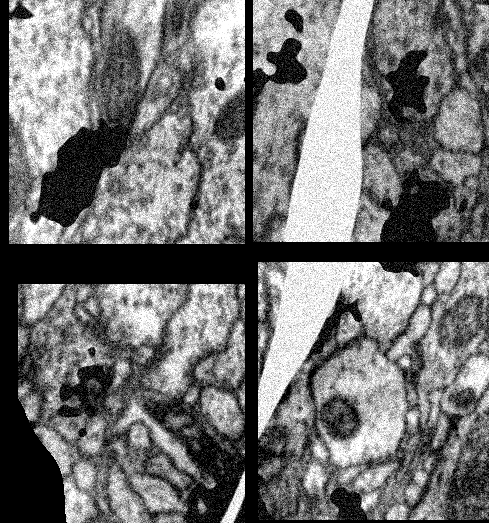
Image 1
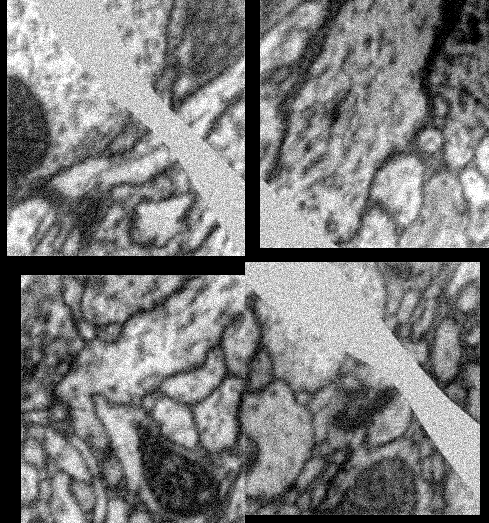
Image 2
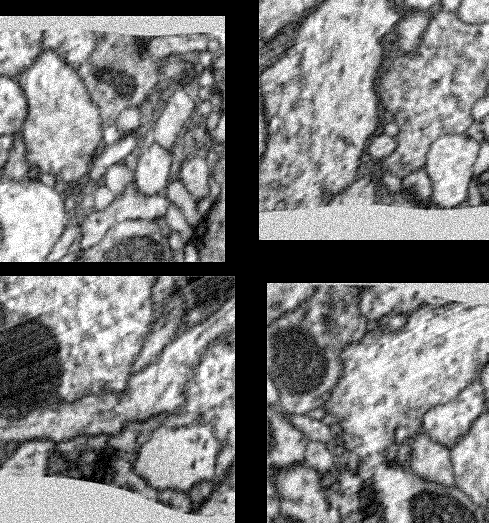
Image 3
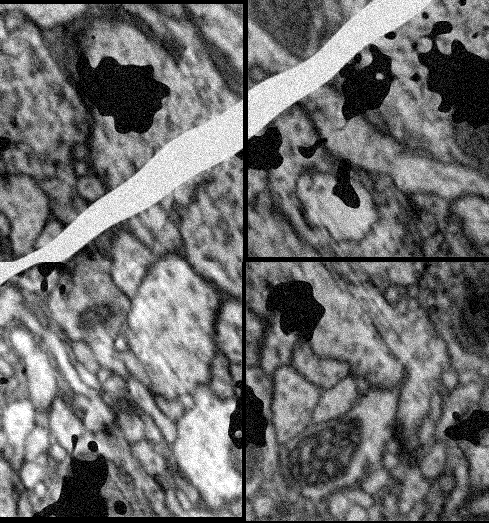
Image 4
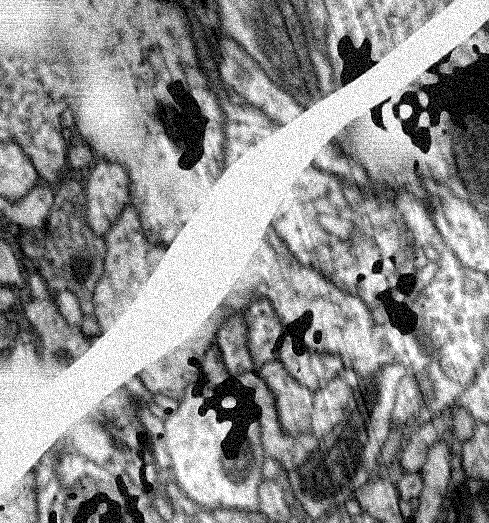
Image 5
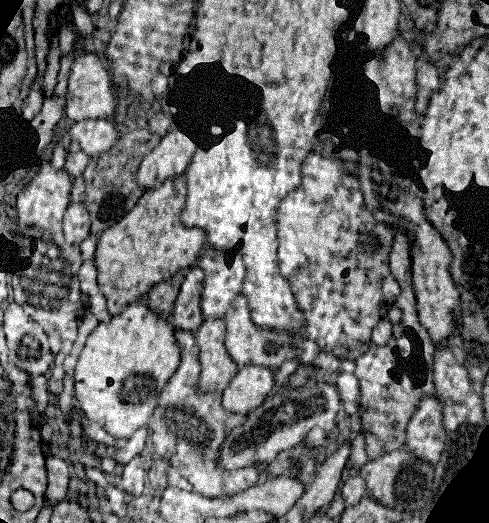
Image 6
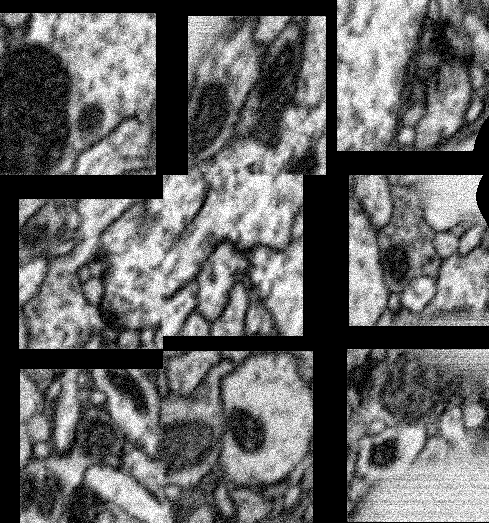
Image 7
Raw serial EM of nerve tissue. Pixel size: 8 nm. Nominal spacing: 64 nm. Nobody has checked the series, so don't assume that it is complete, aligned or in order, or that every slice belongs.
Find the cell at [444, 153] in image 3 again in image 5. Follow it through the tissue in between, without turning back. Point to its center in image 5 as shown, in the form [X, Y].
[6, 167]

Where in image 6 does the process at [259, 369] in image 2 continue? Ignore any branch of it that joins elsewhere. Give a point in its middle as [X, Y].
[161, 298]

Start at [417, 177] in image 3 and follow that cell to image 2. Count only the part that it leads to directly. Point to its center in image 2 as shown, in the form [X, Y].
[478, 193]

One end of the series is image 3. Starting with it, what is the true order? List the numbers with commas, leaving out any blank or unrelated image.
3, 4, 2, 5, 1, 6, 7

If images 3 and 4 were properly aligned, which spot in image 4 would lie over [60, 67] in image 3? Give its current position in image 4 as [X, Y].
[167, 273]

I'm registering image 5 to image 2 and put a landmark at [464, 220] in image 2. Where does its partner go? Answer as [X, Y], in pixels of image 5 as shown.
[48, 237]

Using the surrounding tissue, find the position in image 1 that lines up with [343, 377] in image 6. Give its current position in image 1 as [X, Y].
[124, 367]

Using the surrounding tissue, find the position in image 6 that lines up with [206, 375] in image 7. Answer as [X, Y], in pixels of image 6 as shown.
[201, 356]

